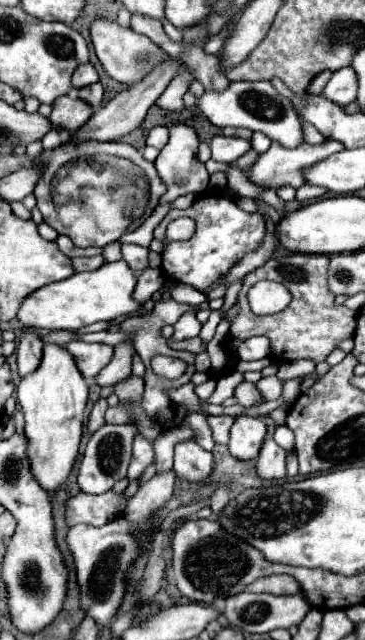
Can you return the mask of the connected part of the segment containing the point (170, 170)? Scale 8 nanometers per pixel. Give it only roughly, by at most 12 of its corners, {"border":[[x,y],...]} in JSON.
{"border":[[187,125],[169,129],[155,159],[167,191],[159,205],[207,189],[197,159],[199,137]]}

